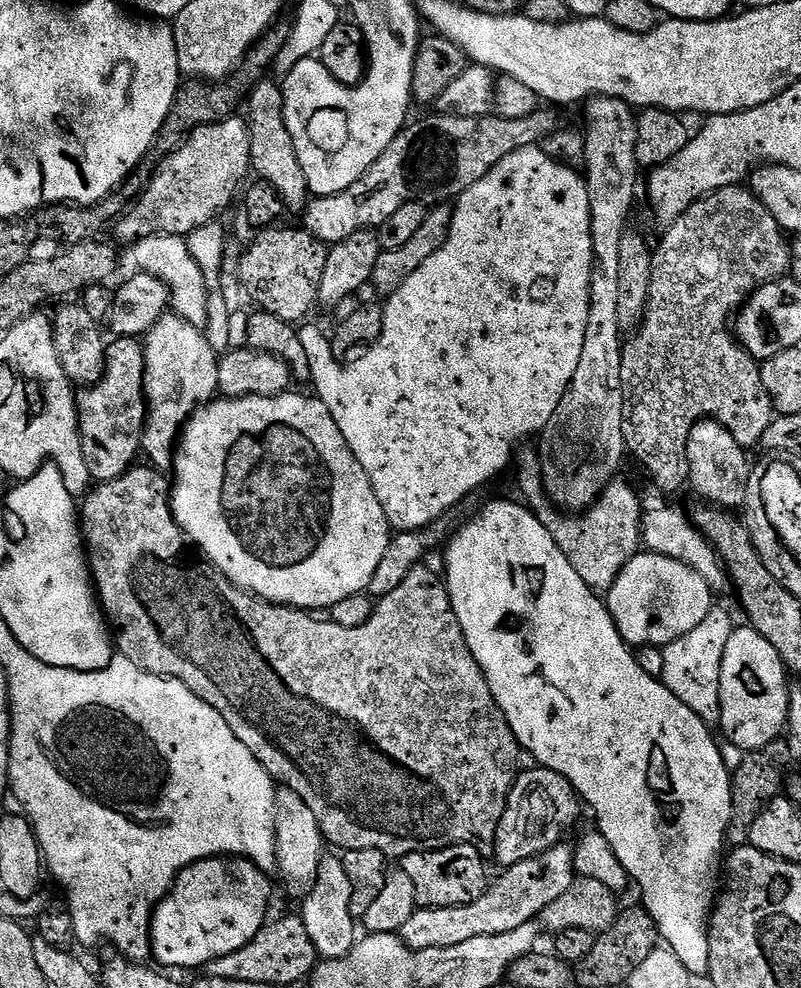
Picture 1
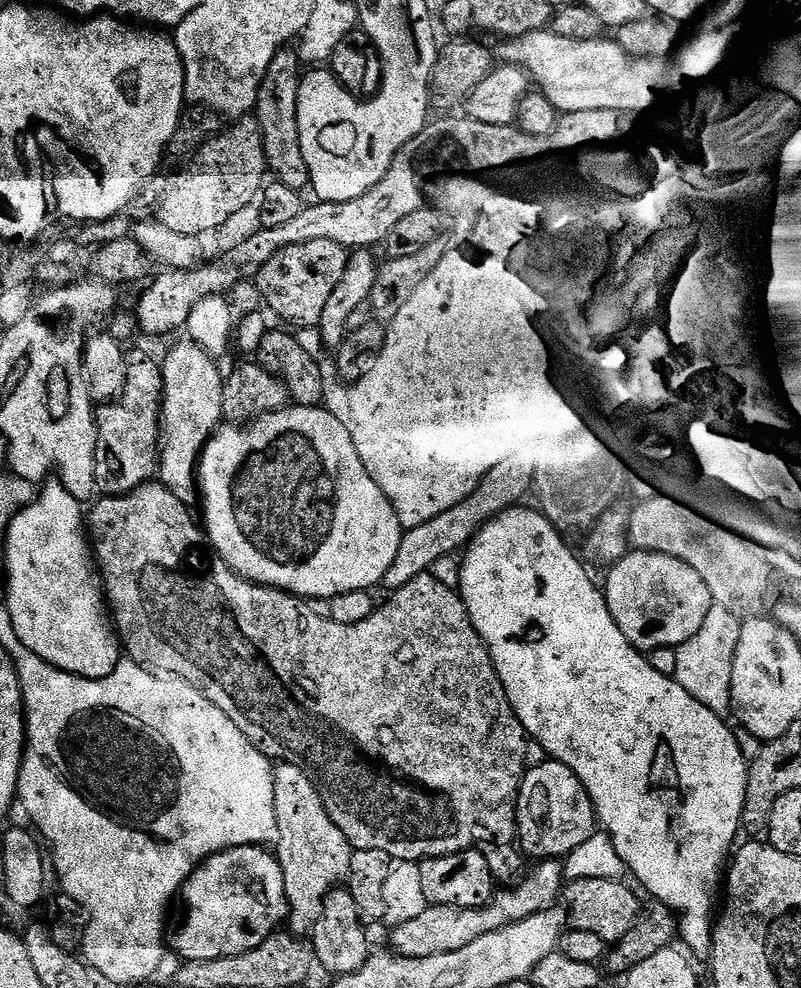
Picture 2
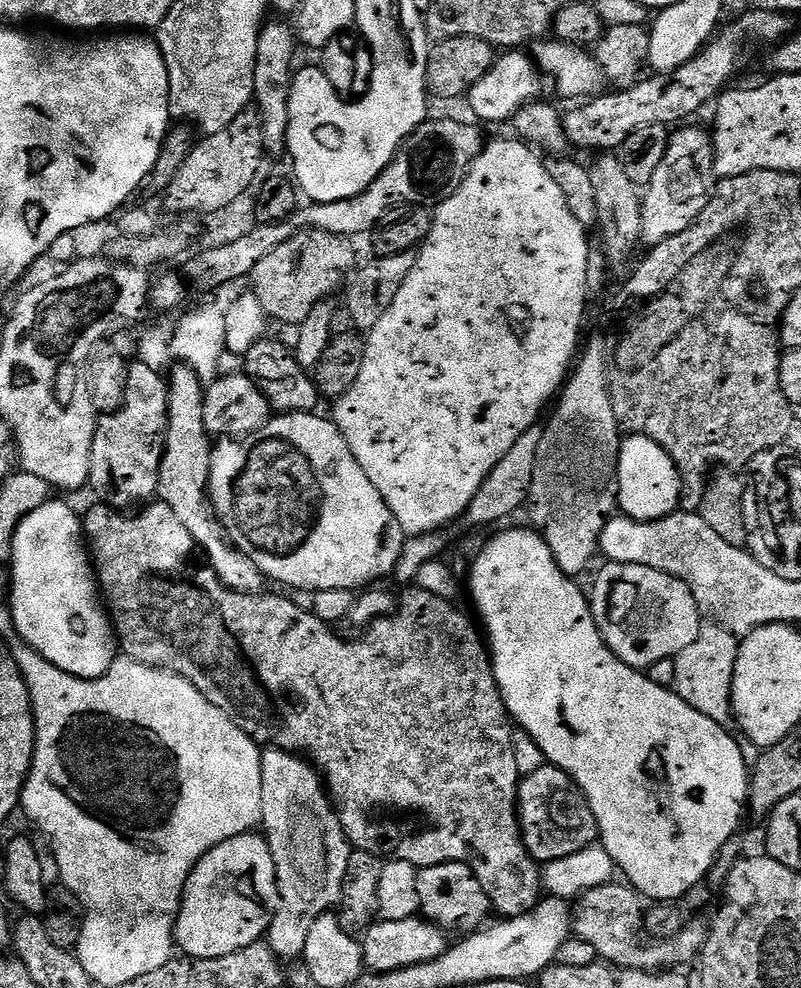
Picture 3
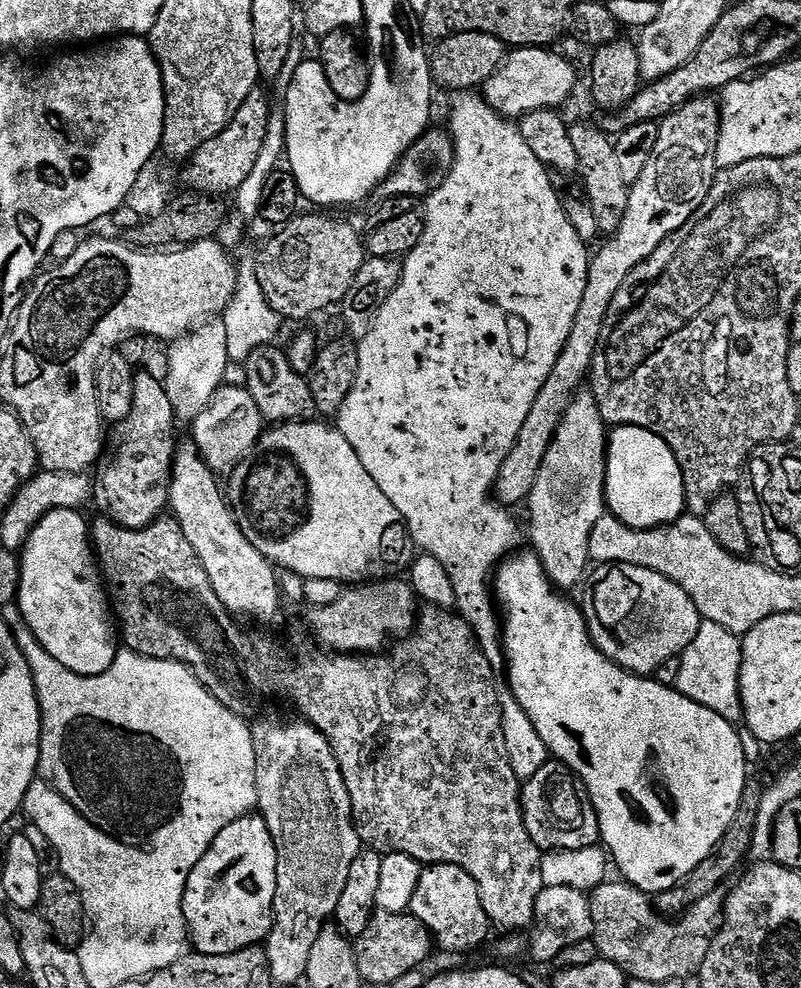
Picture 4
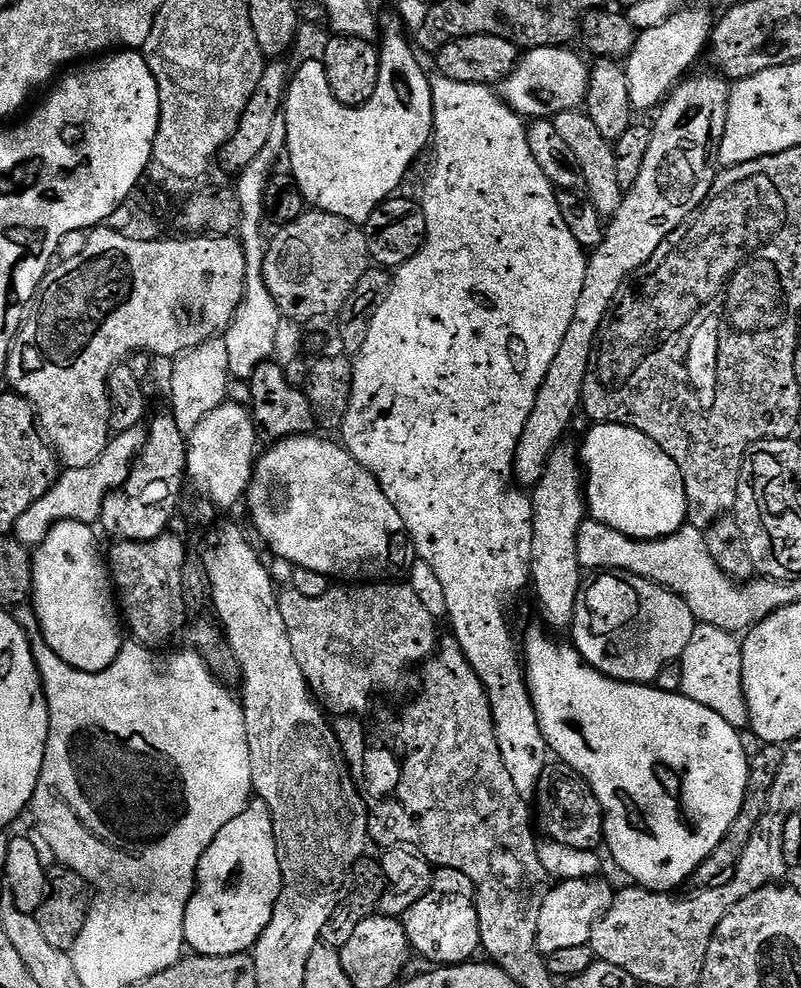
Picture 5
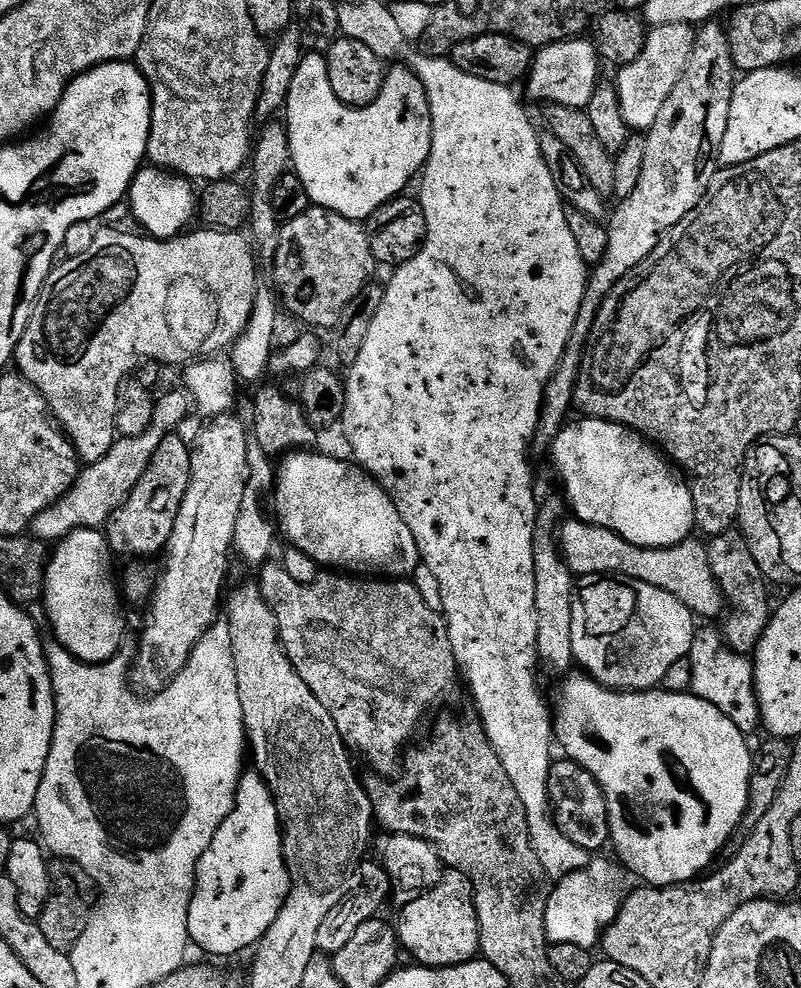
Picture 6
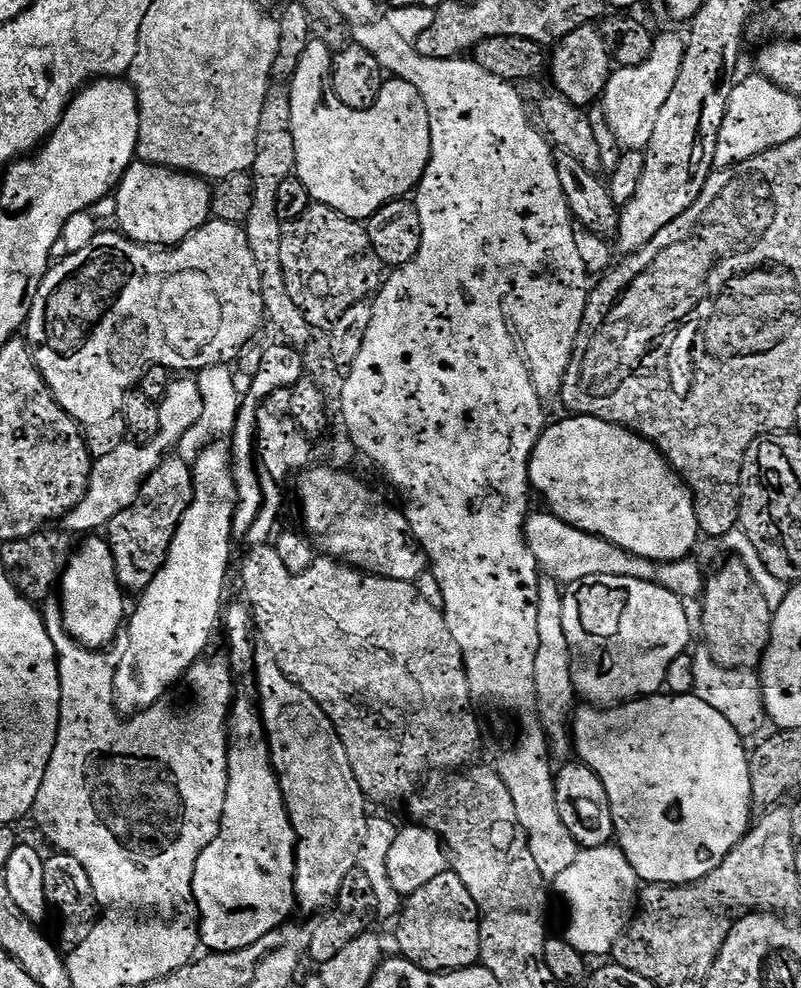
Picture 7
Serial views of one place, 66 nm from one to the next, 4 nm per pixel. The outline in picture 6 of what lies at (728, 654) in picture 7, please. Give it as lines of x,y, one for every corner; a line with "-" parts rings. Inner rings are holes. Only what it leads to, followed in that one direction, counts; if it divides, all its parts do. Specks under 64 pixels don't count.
733,530
711,537
706,547
712,577
718,582
720,592
724,595
728,607
723,617
723,620
725,619
724,628
722,627
724,642
738,653
755,653
770,619
769,585
765,581
758,562
754,562
750,554
748,539
745,538
743,532

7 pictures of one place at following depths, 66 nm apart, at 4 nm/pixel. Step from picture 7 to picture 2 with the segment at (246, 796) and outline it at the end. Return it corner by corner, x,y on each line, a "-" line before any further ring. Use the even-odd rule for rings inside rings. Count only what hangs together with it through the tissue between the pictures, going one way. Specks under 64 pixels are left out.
254,844
216,852
203,864
199,864
185,880
182,900
183,896
184,921
176,932
176,952
181,961
226,958
228,955
254,950
254,946
262,946
262,942
266,942
277,931
276,923
279,920
281,923
282,909
285,907
280,863
267,847

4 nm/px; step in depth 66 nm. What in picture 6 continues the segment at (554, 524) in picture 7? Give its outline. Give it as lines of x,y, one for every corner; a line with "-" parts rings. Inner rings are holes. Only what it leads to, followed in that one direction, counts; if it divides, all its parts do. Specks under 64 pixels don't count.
575,518
566,520
563,521
564,529
558,535
558,547
573,577
597,574
629,576
631,580
646,582
650,586
658,586
658,590
666,590
666,594
674,594
674,598
678,598
678,602
686,605
697,618
719,617
725,611
724,595
708,565
707,547
699,544
696,538
689,538
669,548
643,548
626,542
626,538
605,528

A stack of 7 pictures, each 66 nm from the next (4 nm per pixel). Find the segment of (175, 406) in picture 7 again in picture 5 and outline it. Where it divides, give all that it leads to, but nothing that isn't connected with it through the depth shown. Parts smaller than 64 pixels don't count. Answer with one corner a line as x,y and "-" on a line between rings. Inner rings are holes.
147,427
131,428
125,432
113,435
109,439
106,450
98,458
98,462
90,462
90,466
81,468
64,468
56,477
56,484
22,518
18,518
14,529
14,538
20,544
26,545
29,550
35,550
46,538
46,534
58,522
82,522
83,524
95,525
102,514
102,506
106,498
113,492
123,489
132,472
132,466
140,459
140,452
148,441

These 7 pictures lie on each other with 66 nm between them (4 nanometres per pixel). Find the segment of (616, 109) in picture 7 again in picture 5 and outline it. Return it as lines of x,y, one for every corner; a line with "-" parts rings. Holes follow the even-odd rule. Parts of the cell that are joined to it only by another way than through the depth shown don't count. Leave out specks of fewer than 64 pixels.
684,6
670,18
666,18
662,26
643,29
637,35
634,50
626,57
633,109
655,109
663,105
672,89
693,71
692,63
703,52
705,55
712,38
713,27
714,16
706,9

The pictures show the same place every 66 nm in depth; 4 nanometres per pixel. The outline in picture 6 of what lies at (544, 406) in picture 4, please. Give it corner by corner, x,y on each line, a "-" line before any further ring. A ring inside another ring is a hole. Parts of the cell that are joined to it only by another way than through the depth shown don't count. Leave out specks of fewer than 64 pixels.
709,22
707,24
699,25
696,32
696,41
692,47
690,54
690,62
686,62
686,70
682,70
682,78
678,78
678,86
674,86
674,90
670,90
670,98
666,98
666,106
662,106
661,112
658,114
658,122
654,122
654,126
647,129
646,132
646,162
642,162
642,178
638,178
638,186
634,186
634,194
630,194
626,199
619,201
615,206
616,209
611,209
610,219
607,221
606,227
608,230
608,241
606,242
606,254
602,258
602,262
598,262
591,269
588,277
588,289
582,298
582,306
578,310
578,322
574,322
574,330
570,334
570,342
566,346
566,350
562,354
562,358
558,362
558,366
554,370
554,374
548,379
547,386
544,387
544,405
540,408
540,420
536,424
536,437
532,440
531,451
547,453
552,447
554,438
558,438
560,431
569,423
568,411
573,411
574,401
576,398
576,379
580,373
580,364
584,361
584,347
588,345
590,338
590,330
594,326
594,318
602,315
602,309
605,307
610,290
614,290
614,286
618,286
618,282
623,276
628,274
630,270
634,270
634,266
644,264
648,259
648,255
656,249
658,242
668,233
674,226
678,226
678,222
682,222
682,218
686,218
690,214
690,210
694,210
694,206
698,206
698,202
706,194
706,190
710,186
710,182
716,177
718,171
718,157
720,154
720,143
722,142
722,134
726,134
726,122
730,122
730,102
732,95
736,89
736,82
738,79
738,69
732,55
730,54
730,46
728,45
728,34
723,23

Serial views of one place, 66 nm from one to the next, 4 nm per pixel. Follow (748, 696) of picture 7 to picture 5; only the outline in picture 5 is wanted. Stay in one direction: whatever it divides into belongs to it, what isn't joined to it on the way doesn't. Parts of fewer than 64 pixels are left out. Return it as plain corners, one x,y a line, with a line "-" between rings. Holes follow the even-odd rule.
697,623
690,642
680,655
682,684
680,692
686,698
714,710
718,718
726,718
730,726
738,730
749,727
748,703
744,693
744,671
742,670
742,644
733,633
718,626

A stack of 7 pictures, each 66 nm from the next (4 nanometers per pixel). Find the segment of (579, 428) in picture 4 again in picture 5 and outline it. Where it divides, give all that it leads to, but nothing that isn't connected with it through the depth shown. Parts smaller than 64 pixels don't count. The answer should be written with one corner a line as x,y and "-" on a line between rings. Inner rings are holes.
561,443
554,450
540,483
531,493
534,514
531,587
536,587
543,623
549,629
571,629
576,599
582,587
582,569
578,560
578,530
586,519
586,476
575,447

